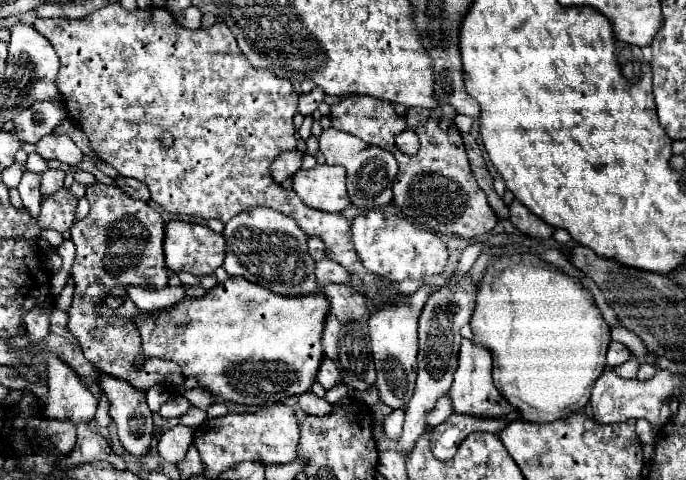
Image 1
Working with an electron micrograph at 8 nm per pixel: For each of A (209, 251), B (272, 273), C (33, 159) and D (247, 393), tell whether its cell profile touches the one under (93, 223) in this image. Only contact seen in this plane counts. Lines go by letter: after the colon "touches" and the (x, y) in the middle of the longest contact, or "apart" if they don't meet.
A: touches (162, 250)
B: apart
C: apart
D: touches (168, 360)

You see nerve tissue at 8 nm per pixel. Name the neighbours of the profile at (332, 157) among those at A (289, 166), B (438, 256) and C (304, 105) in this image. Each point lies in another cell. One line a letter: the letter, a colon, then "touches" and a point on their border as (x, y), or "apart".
A: apart
B: touches (371, 208)
C: apart

